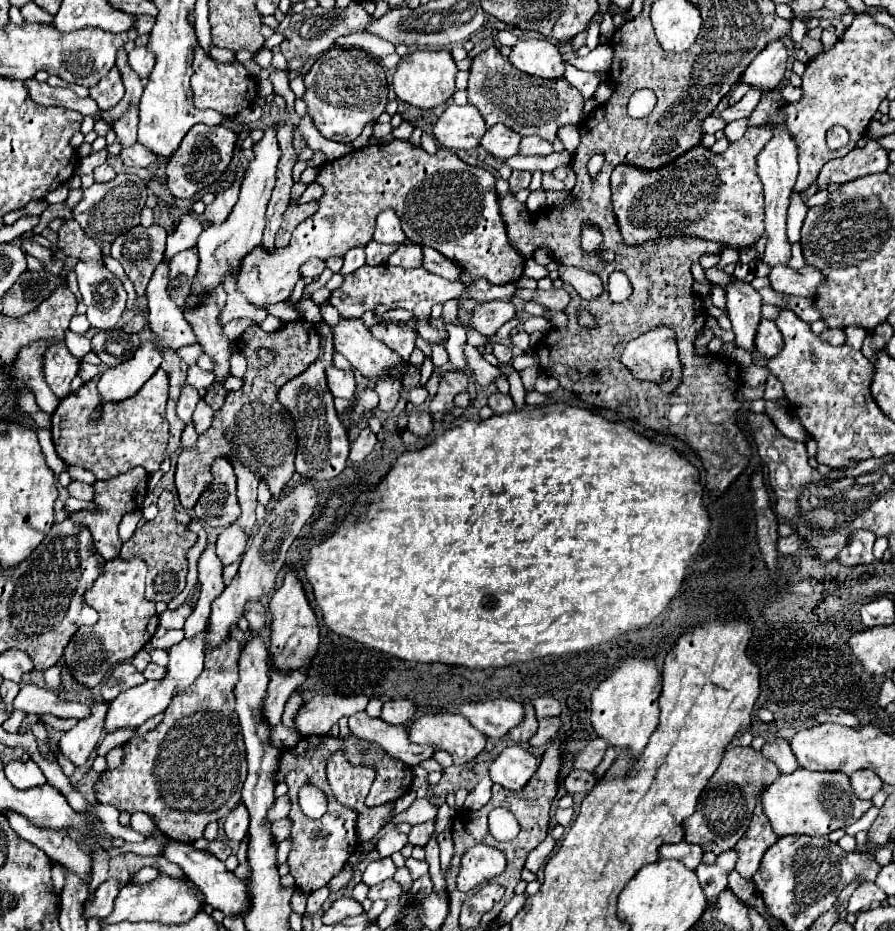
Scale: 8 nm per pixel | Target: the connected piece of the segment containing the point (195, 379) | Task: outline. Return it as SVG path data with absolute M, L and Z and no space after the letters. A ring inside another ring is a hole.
M194 365L194 367L188 369L186 383L192 385L192 387L196 387L196 389L206 389L206 387L210 387L214 383L214 373L202 371L198 365Z

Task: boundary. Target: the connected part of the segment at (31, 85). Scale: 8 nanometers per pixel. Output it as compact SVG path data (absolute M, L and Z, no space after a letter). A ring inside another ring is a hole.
M34 77L24 81L26 91L30 95L30 99L38 105L60 105L66 109L74 109L80 111L82 115L92 115L98 117L98 107L96 101L90 97L78 97L76 93L64 89L64 87L50 87L48 83L40 83Z

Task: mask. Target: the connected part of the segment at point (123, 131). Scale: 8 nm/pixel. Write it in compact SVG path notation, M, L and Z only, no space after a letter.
M132 107L132 111L126 111L124 117L120 117L112 125L120 147L132 147L136 143L136 125L138 125L138 109L136 107Z

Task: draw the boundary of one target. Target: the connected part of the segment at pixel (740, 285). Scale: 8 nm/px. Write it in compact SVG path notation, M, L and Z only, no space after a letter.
M736 281L734 285L726 287L728 293L728 303L726 303L726 313L732 321L732 331L736 335L736 345L746 349L746 351L756 351L754 339L758 325L762 321L760 315L760 295L756 289L752 289L750 283Z

